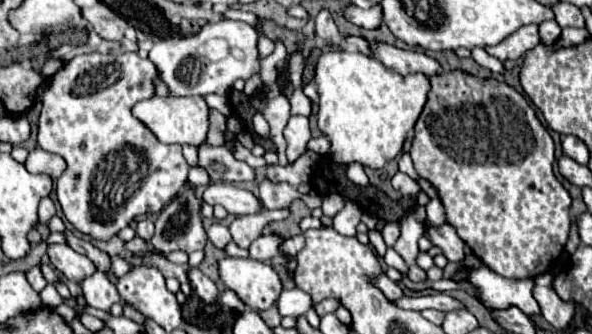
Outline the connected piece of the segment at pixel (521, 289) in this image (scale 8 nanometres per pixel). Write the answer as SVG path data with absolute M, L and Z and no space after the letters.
M480 266L468 274L468 280L478 288L478 300L486 308L518 306L524 314L540 314L540 306L532 294L534 280L508 280L488 266Z

